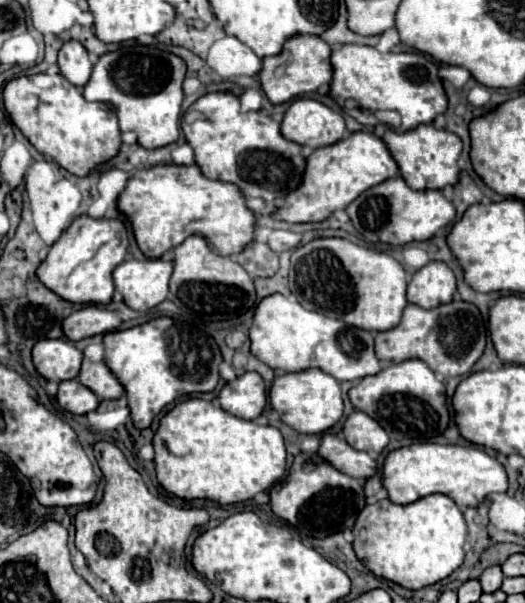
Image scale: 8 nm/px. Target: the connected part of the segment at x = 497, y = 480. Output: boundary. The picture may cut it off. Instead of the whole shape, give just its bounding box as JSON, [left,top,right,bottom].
[382,444,508,508]

